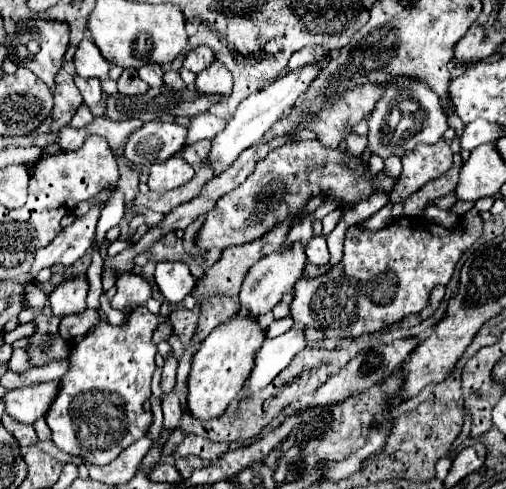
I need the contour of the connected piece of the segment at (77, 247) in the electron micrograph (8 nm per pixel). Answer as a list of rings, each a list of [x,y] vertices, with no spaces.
[[[93,206],[85,216],[77,218],[71,226],[59,234],[49,246],[35,252],[35,260],[31,266],[31,276],[35,278],[39,270],[51,268],[55,264],[71,266],[75,260],[79,260],[95,242],[95,226],[99,220],[101,206]]]

